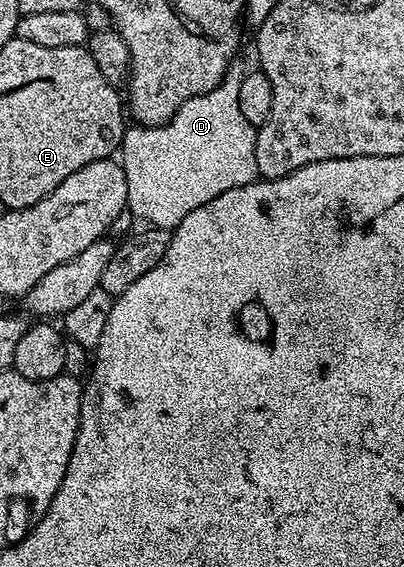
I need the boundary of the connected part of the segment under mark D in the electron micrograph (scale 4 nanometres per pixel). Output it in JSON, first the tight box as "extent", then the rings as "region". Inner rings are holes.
{"extent":[122,78,257,229],"region":[[[225,78],[224,82],[213,91],[205,91],[203,95],[194,97],[190,101],[180,106],[178,113],[172,118],[171,122],[164,123],[161,127],[145,127],[143,125],[132,125],[125,130],[124,142],[122,144],[122,152],[124,151],[124,159],[122,158],[122,166],[126,173],[126,181],[128,182],[128,206],[129,212],[133,211],[140,219],[145,219],[145,224],[151,225],[156,229],[175,229],[182,217],[186,217],[186,213],[190,213],[194,209],[198,209],[202,205],[206,205],[206,201],[214,201],[214,197],[218,197],[222,193],[226,193],[235,187],[241,187],[247,183],[253,182],[257,178],[256,170],[256,132],[257,128],[253,126],[242,113],[240,108],[240,82],[239,78]]]}

